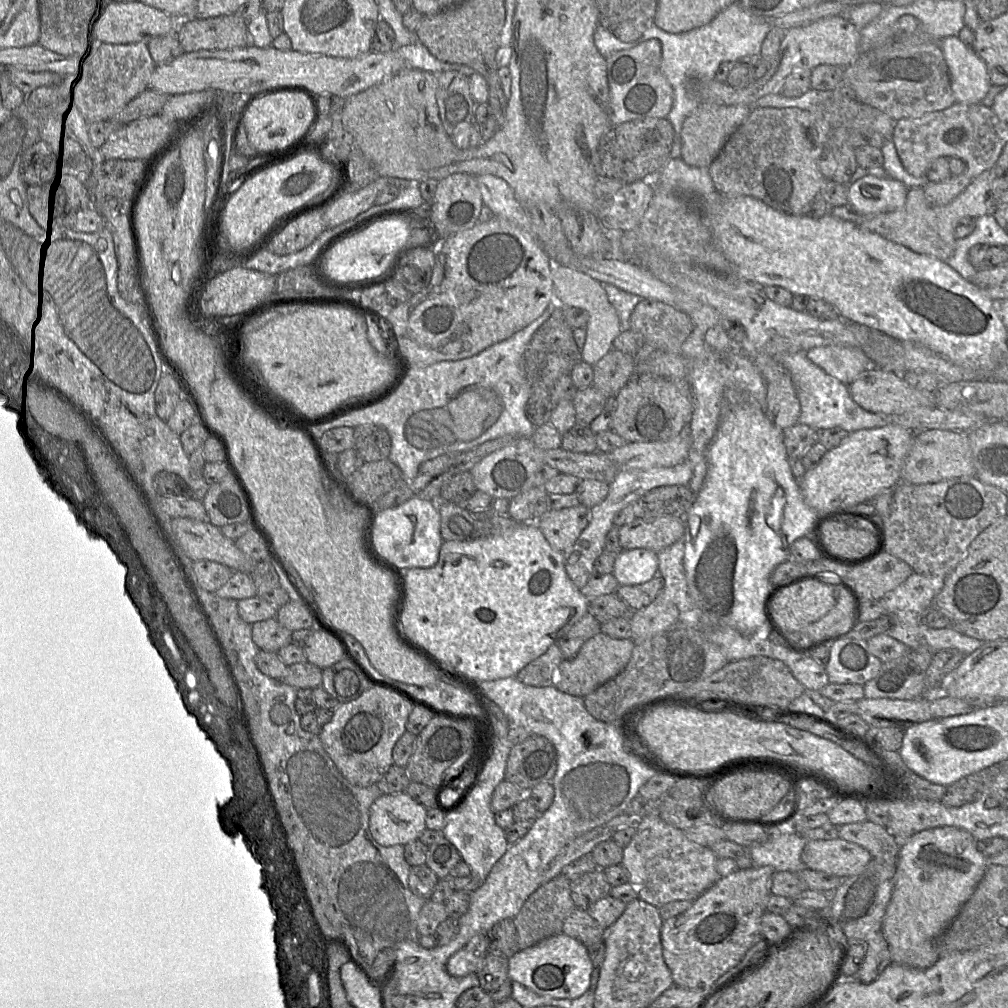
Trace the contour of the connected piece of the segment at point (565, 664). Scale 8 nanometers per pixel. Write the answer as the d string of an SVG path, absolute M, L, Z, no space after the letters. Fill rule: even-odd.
M600 631L582 645L575 657L561 662L557 672L556 688L571 696L586 697L624 670L634 647L635 642L631 638L617 639Z

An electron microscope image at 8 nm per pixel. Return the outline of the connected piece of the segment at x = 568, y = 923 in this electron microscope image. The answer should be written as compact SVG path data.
M575 907L564 921L562 932L579 940L586 947L603 941L604 928L589 914L588 909Z

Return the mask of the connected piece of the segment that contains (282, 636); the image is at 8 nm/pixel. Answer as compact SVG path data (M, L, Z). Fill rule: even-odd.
M270 618L252 625L252 639L262 651L277 653L292 641L292 631L283 627L276 618Z

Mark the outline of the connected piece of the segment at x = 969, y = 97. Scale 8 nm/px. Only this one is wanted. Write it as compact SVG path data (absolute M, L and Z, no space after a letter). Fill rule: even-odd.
M958 36L939 41L957 103L978 104L992 86L985 62L961 42Z

